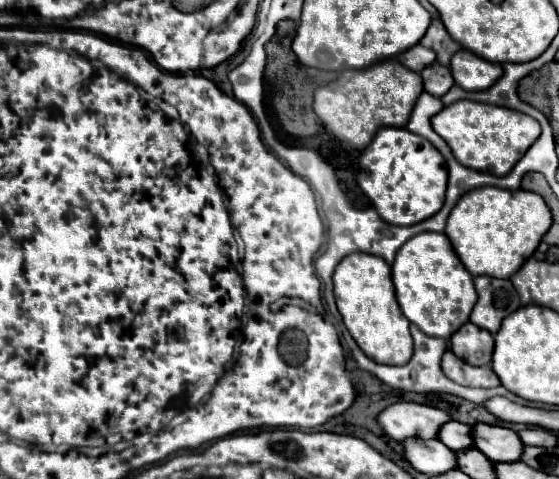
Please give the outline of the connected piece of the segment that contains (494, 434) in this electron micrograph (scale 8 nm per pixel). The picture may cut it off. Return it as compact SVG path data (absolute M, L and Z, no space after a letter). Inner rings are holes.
M475 425L477 427L477 449L493 463L513 463L523 455L523 443L519 435L507 427L497 425Z

